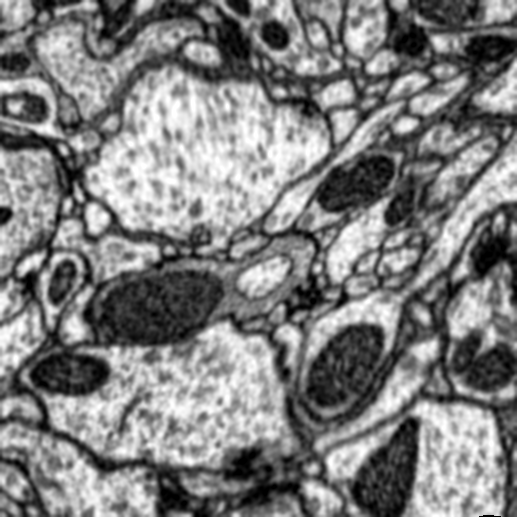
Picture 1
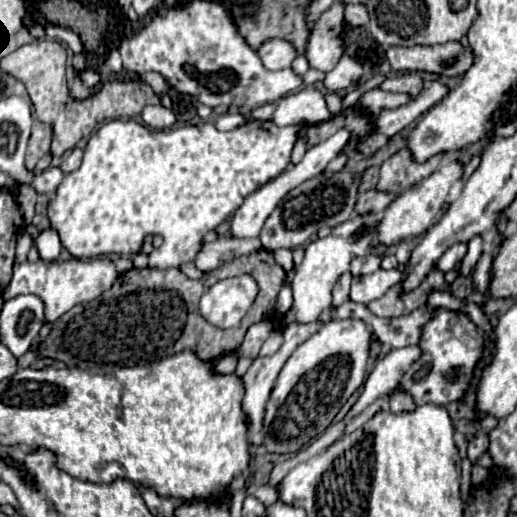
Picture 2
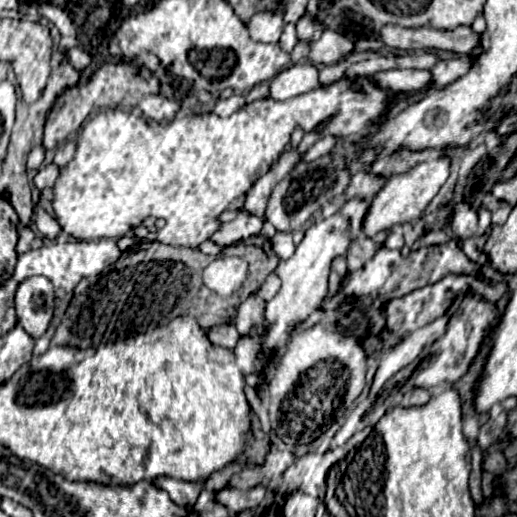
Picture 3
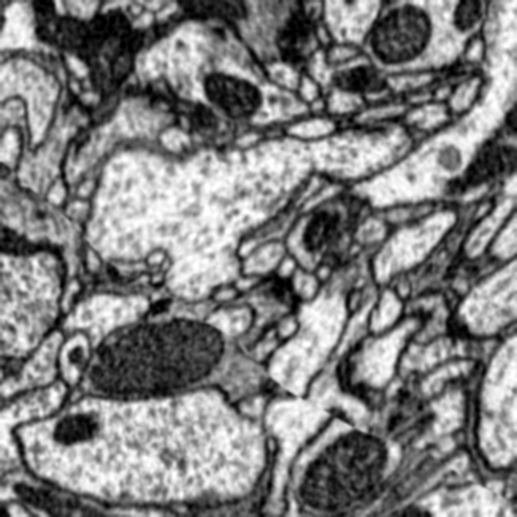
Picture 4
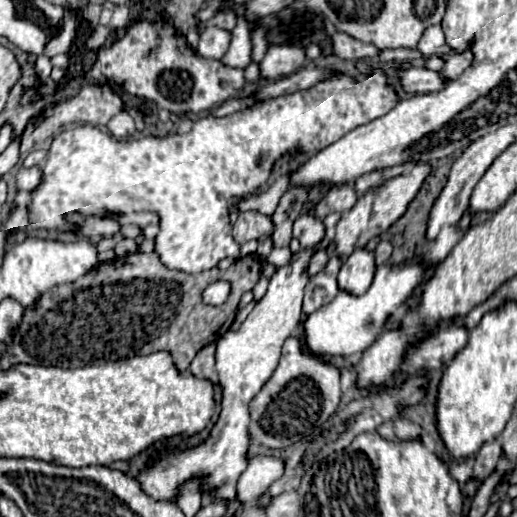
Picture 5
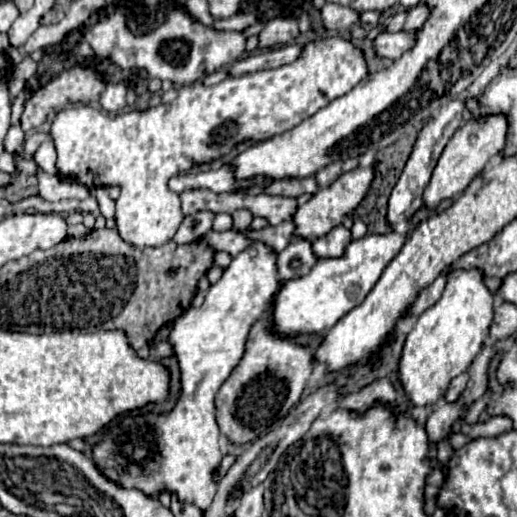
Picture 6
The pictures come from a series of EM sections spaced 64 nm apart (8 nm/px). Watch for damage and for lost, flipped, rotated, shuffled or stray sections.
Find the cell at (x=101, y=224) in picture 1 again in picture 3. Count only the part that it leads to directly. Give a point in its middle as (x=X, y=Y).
(x=49, y=227)

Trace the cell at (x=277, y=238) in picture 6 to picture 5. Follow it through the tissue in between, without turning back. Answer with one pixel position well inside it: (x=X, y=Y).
(x=318, y=263)

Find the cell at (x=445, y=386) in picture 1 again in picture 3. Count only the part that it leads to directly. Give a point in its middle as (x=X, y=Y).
(x=416, y=397)

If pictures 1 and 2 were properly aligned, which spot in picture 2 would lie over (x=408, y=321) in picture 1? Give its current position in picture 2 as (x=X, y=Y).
(x=381, y=340)

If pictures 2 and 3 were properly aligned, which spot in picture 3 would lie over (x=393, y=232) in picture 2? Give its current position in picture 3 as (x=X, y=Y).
(x=395, y=210)

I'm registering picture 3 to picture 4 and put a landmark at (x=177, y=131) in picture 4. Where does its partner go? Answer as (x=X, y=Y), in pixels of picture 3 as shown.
(x=158, y=104)

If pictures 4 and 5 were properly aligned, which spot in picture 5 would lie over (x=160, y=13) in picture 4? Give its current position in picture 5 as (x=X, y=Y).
(x=119, y=10)

